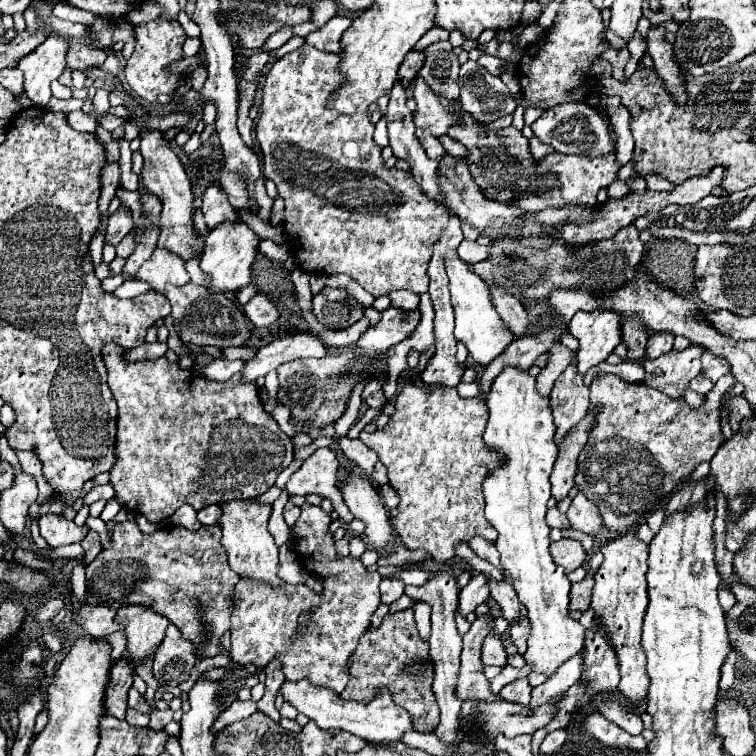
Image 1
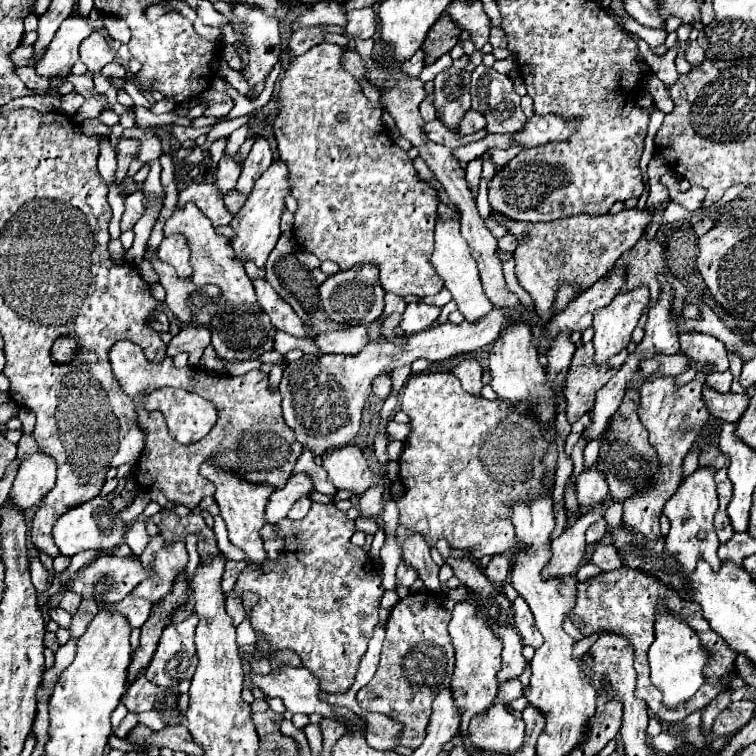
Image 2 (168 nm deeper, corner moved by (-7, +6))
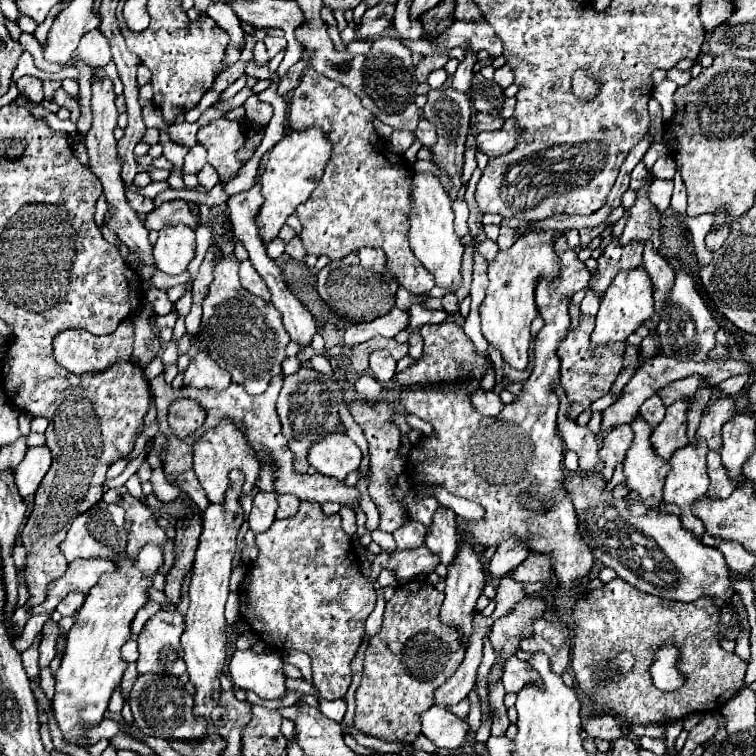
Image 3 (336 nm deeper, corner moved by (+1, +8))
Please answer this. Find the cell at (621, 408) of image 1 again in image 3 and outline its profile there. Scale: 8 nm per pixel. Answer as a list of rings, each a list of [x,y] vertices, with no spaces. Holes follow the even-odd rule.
[[[622,424],[620,428],[612,428],[606,438],[602,440],[602,448],[600,448],[600,458],[604,460],[604,478],[610,480],[612,472],[618,464],[622,464],[630,444],[632,444],[634,432],[630,428],[630,424]]]

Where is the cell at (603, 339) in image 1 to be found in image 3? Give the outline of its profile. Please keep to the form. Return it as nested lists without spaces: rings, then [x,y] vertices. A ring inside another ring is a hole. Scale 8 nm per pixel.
[[[636,268],[630,272],[620,272],[612,284],[608,286],[604,298],[600,300],[600,310],[596,314],[596,328],[590,336],[592,346],[602,346],[610,342],[624,342],[644,320],[654,314],[652,300],[652,282],[644,268]]]

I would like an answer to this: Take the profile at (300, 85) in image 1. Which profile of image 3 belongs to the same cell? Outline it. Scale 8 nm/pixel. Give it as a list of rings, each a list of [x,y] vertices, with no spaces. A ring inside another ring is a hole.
[[[306,68],[300,84],[292,90],[288,130],[308,130],[310,126],[326,134],[332,144],[332,156],[316,190],[296,208],[302,224],[300,240],[306,254],[342,260],[348,252],[360,250],[362,246],[380,248],[386,254],[388,272],[396,276],[402,288],[414,294],[430,292],[436,286],[432,274],[416,260],[408,244],[408,208],[412,208],[408,188],[412,188],[414,172],[374,132],[372,112],[360,104],[360,98],[352,90],[320,76],[314,68]]]

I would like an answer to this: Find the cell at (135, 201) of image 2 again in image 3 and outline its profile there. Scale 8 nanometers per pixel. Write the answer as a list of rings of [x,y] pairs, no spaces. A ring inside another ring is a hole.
[[[126,190],[126,200],[130,204],[130,208],[134,208],[136,212],[150,212],[154,208],[152,200],[138,194],[138,192],[132,192],[132,190]]]

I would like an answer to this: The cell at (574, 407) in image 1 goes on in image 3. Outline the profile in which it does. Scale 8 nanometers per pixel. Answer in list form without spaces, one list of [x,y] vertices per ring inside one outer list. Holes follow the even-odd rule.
[[[580,318],[580,326],[576,330],[568,330],[568,336],[562,340],[558,352],[560,352],[560,384],[566,392],[566,398],[570,402],[568,414],[576,418],[582,414],[594,400],[602,398],[608,394],[612,382],[616,380],[622,360],[624,360],[624,350],[626,342],[620,344],[606,344],[606,346],[592,346],[590,344],[590,334],[594,328],[594,318]]]

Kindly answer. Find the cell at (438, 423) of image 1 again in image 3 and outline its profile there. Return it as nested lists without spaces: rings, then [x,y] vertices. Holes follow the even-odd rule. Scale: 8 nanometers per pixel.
[[[564,234],[554,242],[560,258],[560,276],[556,280],[538,280],[536,304],[544,318],[544,328],[534,338],[534,368],[522,384],[520,394],[512,404],[506,404],[500,416],[480,416],[460,388],[450,386],[412,386],[402,390],[400,404],[410,414],[426,420],[434,432],[422,436],[412,446],[404,474],[412,480],[412,488],[424,496],[432,496],[436,486],[444,486],[450,494],[472,500],[484,508],[484,518],[466,520],[456,516],[460,534],[470,536],[478,546],[500,546],[506,538],[520,538],[530,552],[552,554],[558,580],[570,588],[588,576],[592,568],[592,552],[578,532],[578,516],[564,488],[562,454],[564,442],[556,430],[556,414],[560,408],[554,386],[560,382],[560,360],[556,348],[568,334],[570,316],[568,304],[574,292],[584,290],[590,278],[586,264],[568,246]],[[528,494],[540,502],[552,502],[542,514],[524,508],[520,496]]]

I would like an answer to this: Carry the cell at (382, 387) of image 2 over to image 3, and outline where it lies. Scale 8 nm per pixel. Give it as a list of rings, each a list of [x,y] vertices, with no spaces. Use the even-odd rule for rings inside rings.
[[[384,350],[372,352],[372,356],[370,356],[370,374],[378,382],[382,382],[382,384],[390,382],[392,376],[394,376],[394,368],[396,368],[396,360],[392,356],[388,356],[388,352],[384,352]]]

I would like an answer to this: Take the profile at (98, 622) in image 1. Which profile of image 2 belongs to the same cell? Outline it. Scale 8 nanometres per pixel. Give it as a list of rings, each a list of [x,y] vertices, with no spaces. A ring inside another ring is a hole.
[[[132,594],[128,598],[124,598],[122,602],[118,602],[118,604],[100,604],[100,606],[108,608],[108,610],[118,610],[120,614],[124,614],[132,628],[140,628],[148,620],[150,610],[152,610],[152,602],[150,600],[136,598]]]

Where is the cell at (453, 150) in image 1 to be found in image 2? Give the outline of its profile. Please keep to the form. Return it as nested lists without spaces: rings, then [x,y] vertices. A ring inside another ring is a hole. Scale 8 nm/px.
[[[476,158],[476,160],[472,160],[472,162],[466,164],[466,182],[470,184],[472,196],[478,196],[480,174],[482,174],[482,162],[480,162],[480,158]]]

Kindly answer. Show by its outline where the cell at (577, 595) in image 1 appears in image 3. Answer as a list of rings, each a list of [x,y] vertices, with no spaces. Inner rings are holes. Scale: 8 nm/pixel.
[[[614,578],[596,590],[584,592],[574,602],[572,610],[572,672],[578,688],[588,692],[600,708],[608,708],[624,716],[630,724],[668,724],[684,720],[692,712],[718,710],[744,686],[748,664],[734,652],[726,652],[716,640],[718,610],[710,598],[674,602],[636,592],[636,588],[624,584],[624,580]],[[668,638],[682,652],[680,670],[686,676],[686,684],[674,692],[658,690],[648,672],[654,650]],[[622,650],[630,650],[634,654],[634,668],[624,676],[600,676],[600,666]]]

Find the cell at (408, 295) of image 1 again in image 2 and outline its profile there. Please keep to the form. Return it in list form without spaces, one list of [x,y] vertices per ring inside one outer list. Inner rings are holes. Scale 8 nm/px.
[[[442,288],[436,296],[426,296],[426,298],[422,298],[424,304],[432,304],[432,306],[440,306],[440,308],[446,306],[450,300],[452,300],[452,296],[450,296],[448,290],[444,290],[444,288]]]

